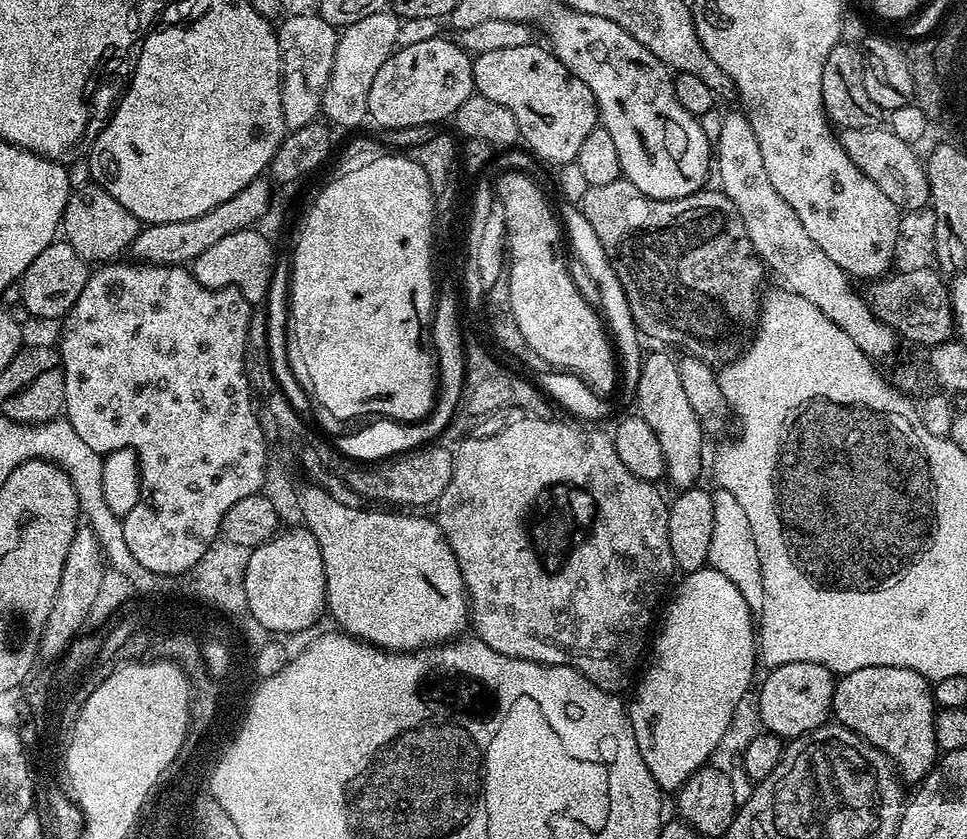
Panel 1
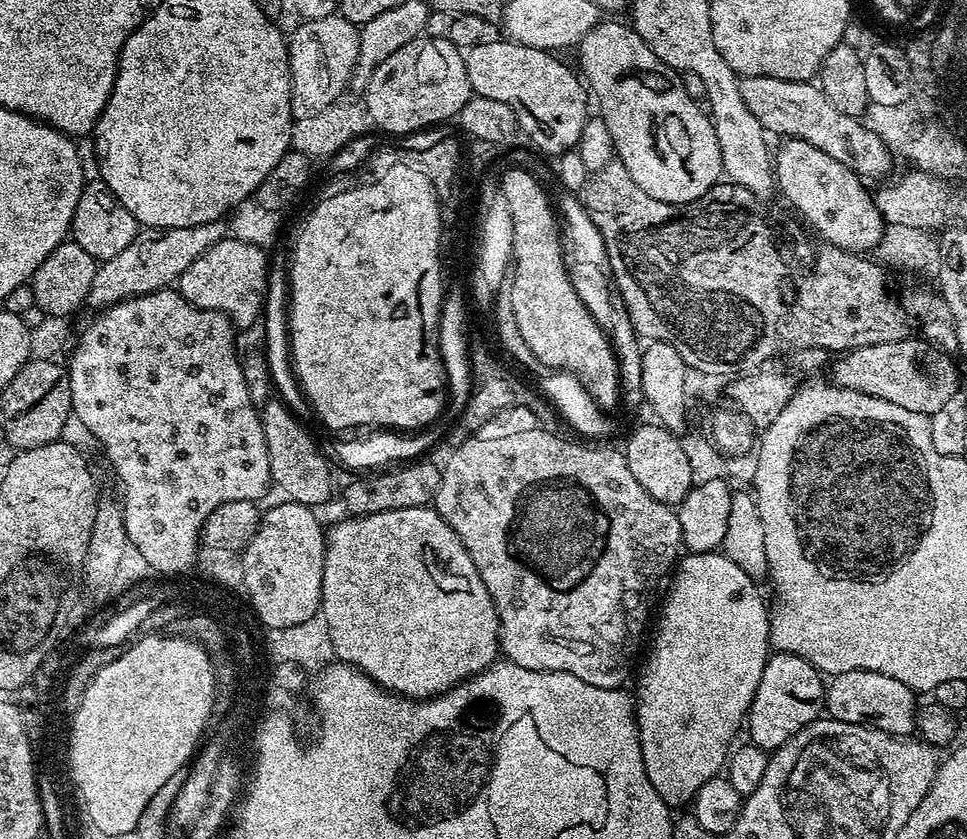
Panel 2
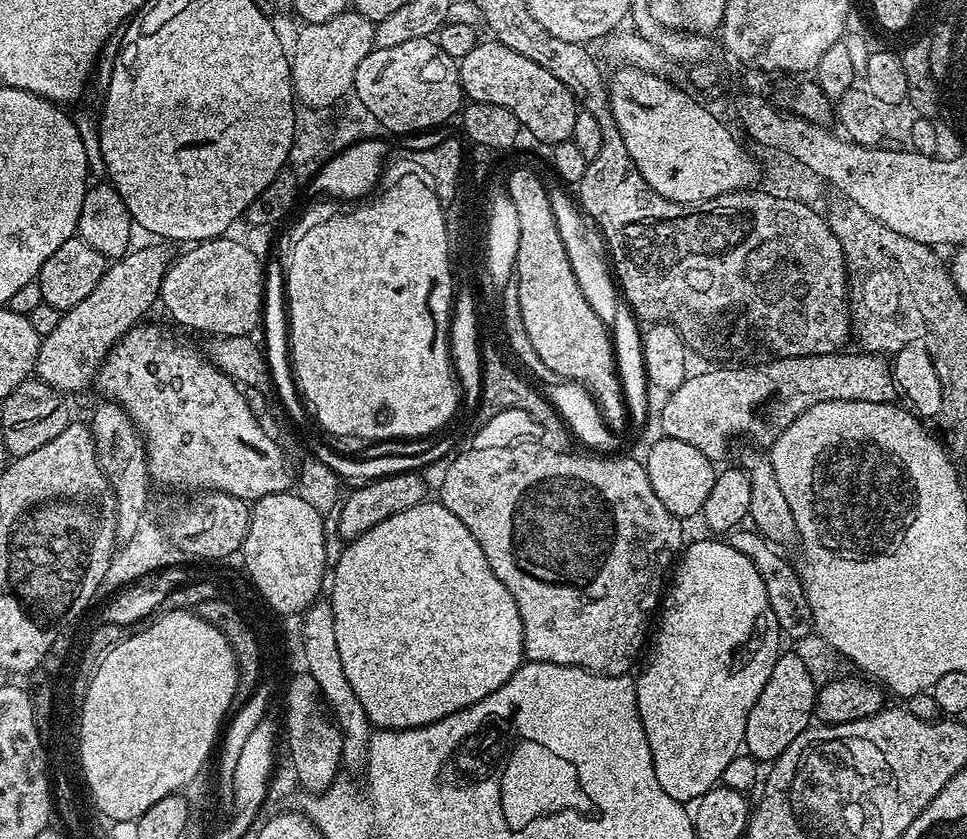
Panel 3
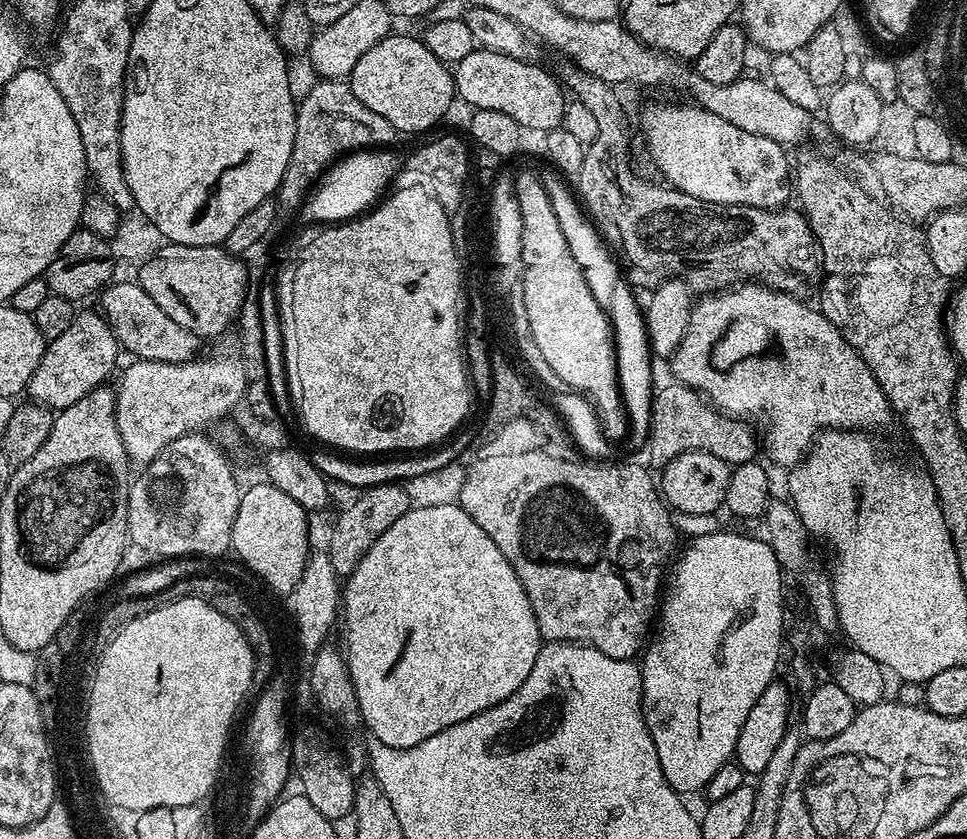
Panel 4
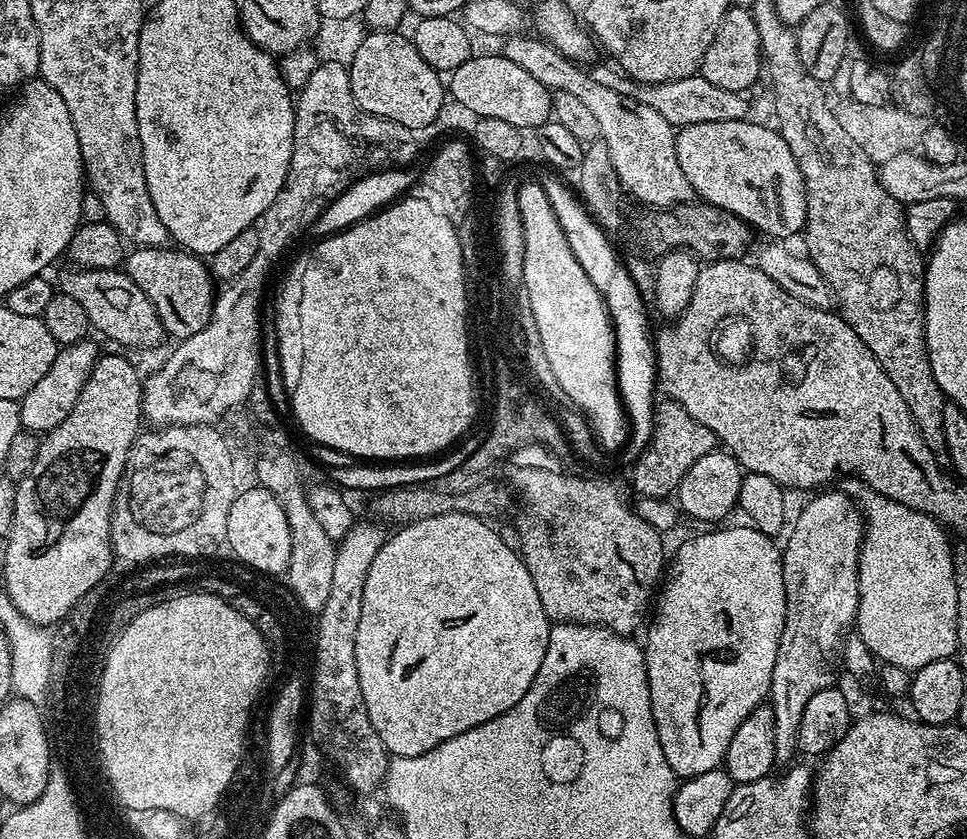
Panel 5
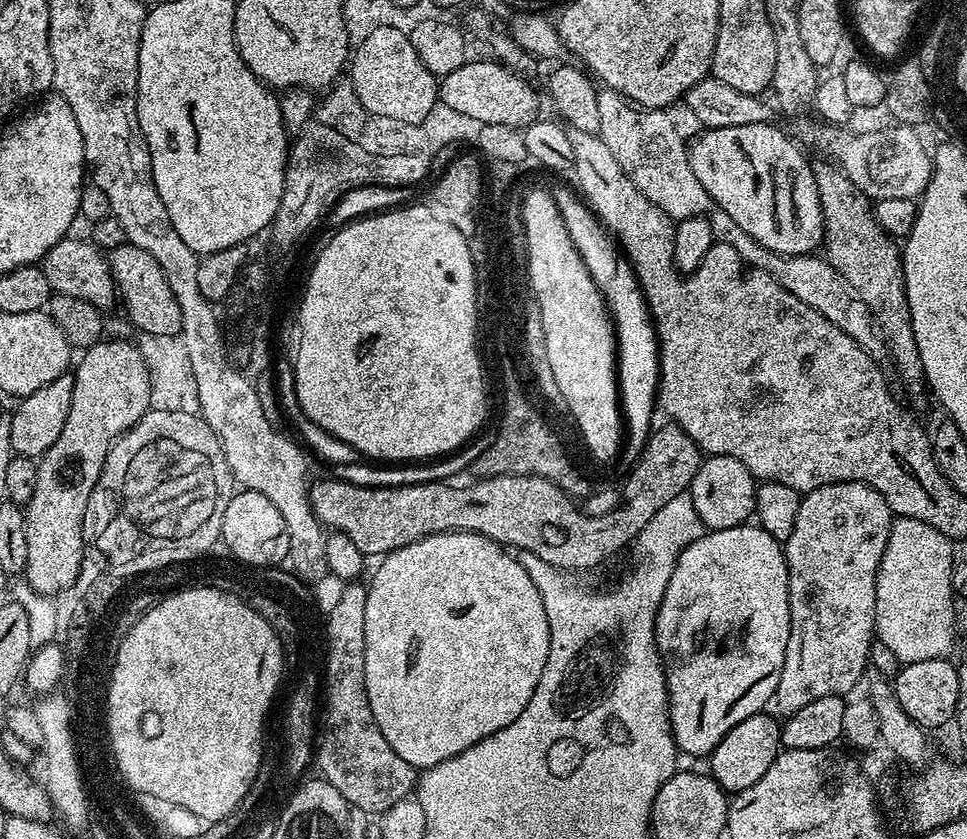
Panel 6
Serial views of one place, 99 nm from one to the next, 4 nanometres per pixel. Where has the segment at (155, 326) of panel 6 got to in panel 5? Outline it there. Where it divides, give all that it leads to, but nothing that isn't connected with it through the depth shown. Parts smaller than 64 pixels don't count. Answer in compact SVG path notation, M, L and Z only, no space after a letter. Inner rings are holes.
M136 246L127 253L122 268L154 304L158 318L164 324L165 333L169 337L172 335L176 336L177 341L185 340L188 336L198 334L198 330L202 330L210 322L214 301L214 277L209 265L201 257L172 246Z

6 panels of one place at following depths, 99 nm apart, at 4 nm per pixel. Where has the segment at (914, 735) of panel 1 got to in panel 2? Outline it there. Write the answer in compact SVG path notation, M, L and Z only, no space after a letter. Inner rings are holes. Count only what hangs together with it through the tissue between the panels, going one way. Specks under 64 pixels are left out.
M865 668L837 672L831 678L824 693L824 707L831 719L847 724L867 724L891 736L911 737L915 733L918 696L904 680Z

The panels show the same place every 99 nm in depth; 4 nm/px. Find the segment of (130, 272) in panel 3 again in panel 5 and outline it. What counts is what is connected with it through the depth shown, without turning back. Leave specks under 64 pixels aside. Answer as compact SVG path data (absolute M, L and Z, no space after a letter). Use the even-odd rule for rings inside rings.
M85 338L65 344L54 358L54 366L46 370L46 375L34 385L34 390L21 398L20 413L22 414L21 429L33 434L47 434L55 430L66 419L66 414L74 410L74 402L78 402L78 394L82 394L82 386L90 378L90 370L94 370L98 359L96 344L92 338Z

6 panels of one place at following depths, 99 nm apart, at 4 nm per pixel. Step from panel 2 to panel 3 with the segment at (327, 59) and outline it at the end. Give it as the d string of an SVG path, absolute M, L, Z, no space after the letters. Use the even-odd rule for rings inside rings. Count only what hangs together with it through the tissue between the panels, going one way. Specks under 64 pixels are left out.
M349 10L330 18L326 22L304 24L301 32L296 36L296 45L290 48L290 63L292 65L292 91L295 99L308 108L328 108L336 104L344 95L353 91L358 65L362 58L370 54L377 47L375 40L376 24L370 18Z

